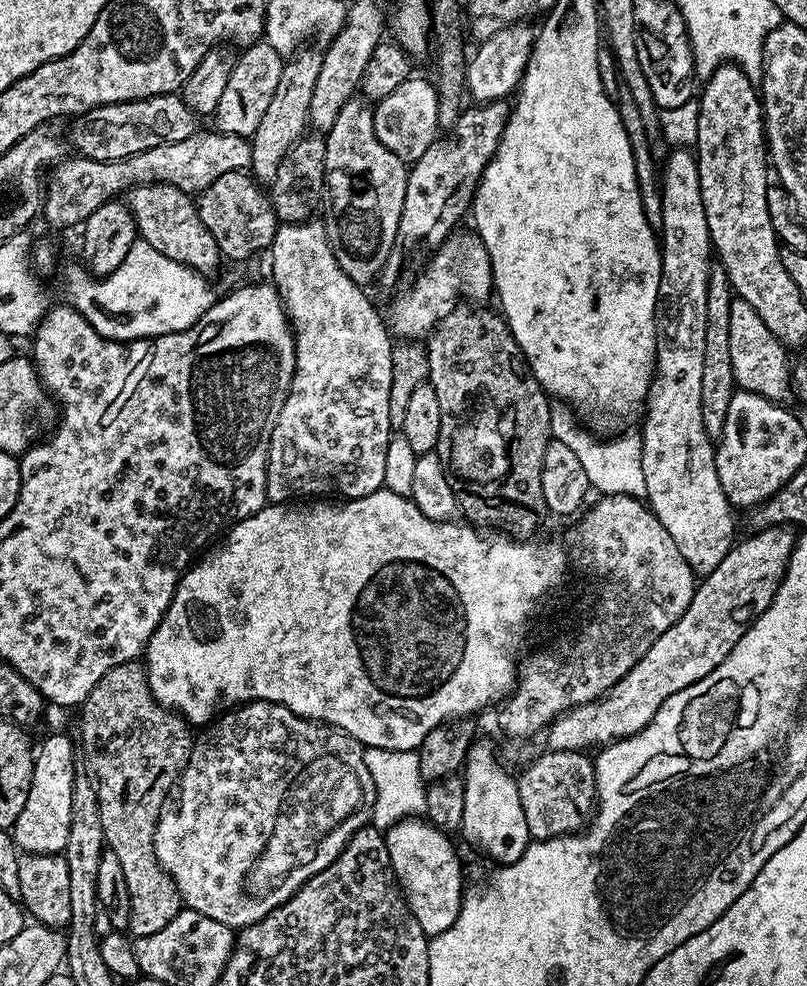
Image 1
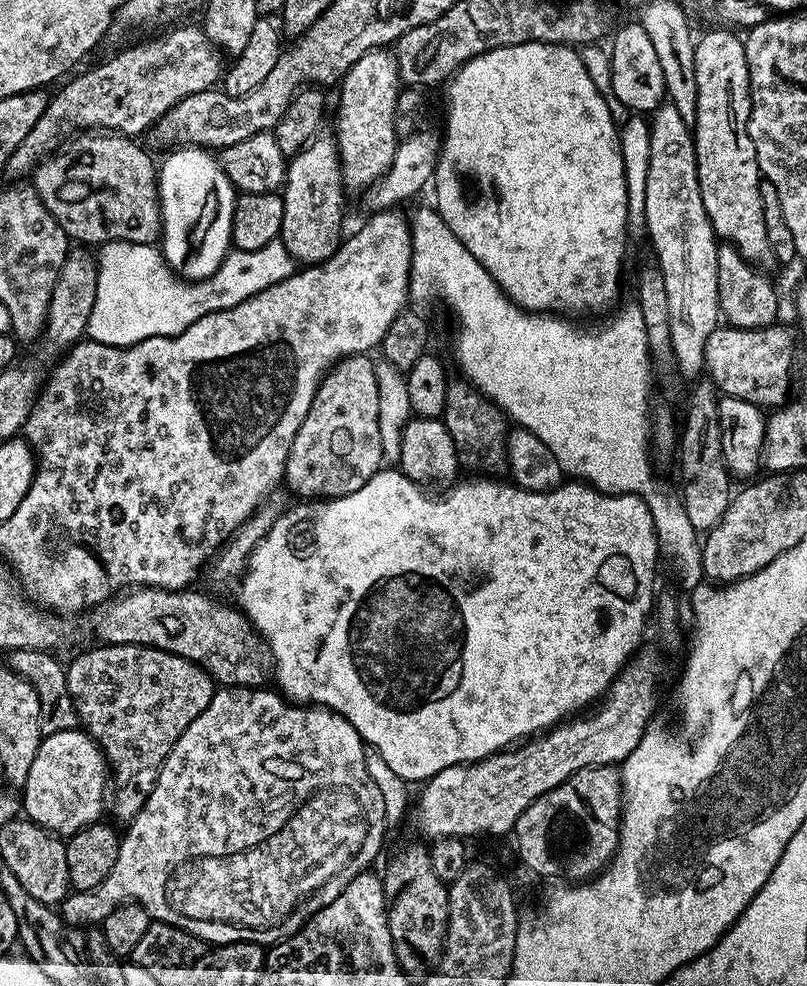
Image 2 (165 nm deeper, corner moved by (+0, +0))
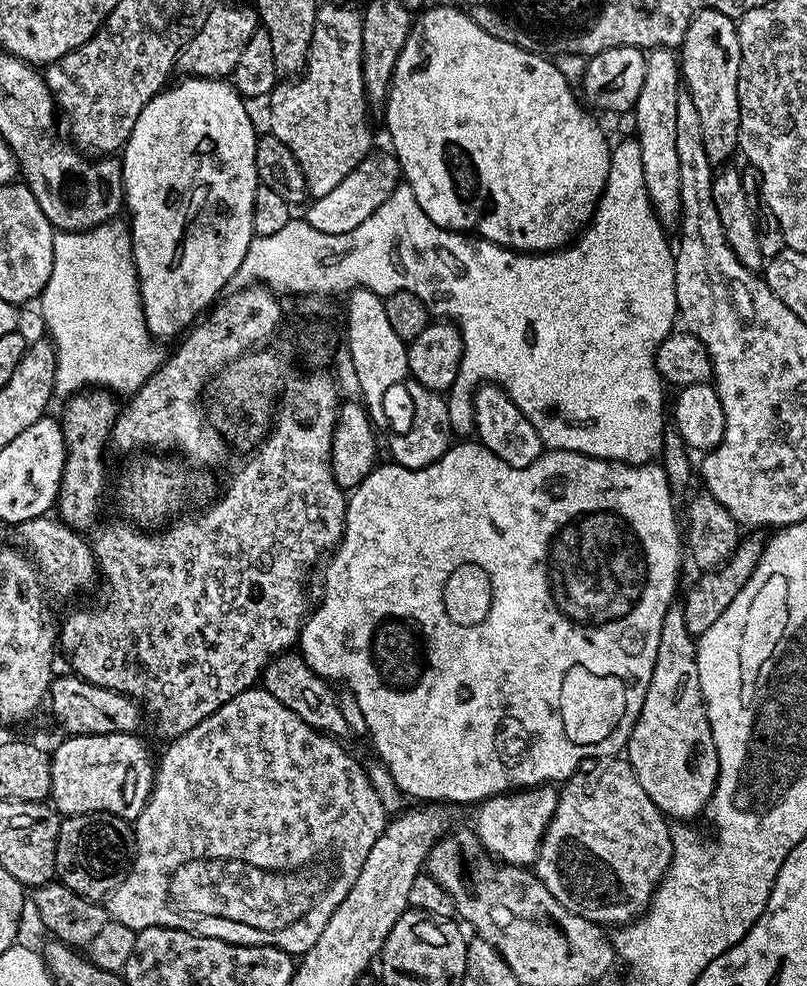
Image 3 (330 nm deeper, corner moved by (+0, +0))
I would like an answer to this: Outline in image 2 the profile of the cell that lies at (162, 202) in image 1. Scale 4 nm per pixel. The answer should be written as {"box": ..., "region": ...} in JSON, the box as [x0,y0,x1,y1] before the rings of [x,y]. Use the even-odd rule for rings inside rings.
{"box":[36,130,160,246],"region":[[[96,130],[69,139],[59,151],[37,163],[36,193],[73,241],[99,246],[111,240],[150,245],[160,240],[158,168],[154,160],[152,164],[147,150],[136,143],[140,142],[107,130]]]}

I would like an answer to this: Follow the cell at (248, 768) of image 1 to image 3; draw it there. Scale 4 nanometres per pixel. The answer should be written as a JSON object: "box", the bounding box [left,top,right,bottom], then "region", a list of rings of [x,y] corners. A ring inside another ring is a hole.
{"box":[106,686,386,954],"region":[[[263,686],[247,688],[242,694],[230,698],[230,702],[226,702],[218,710],[214,710],[214,714],[210,714],[205,720],[198,722],[198,726],[194,726],[194,730],[186,730],[186,734],[177,736],[175,740],[165,747],[168,749],[165,750],[164,757],[161,760],[159,757],[158,763],[155,765],[152,792],[148,795],[148,801],[142,810],[142,814],[134,821],[136,854],[132,857],[132,867],[128,875],[124,877],[124,880],[106,898],[109,917],[122,922],[122,926],[130,926],[137,930],[153,928],[154,926],[181,928],[187,932],[197,932],[199,936],[218,938],[231,944],[271,944],[272,947],[282,948],[289,954],[308,952],[310,946],[314,946],[314,942],[318,942],[318,934],[322,934],[322,930],[326,930],[326,922],[330,922],[330,914],[334,914],[334,910],[338,910],[342,898],[346,898],[346,894],[350,894],[350,886],[354,886],[354,878],[358,878],[358,870],[362,870],[362,862],[366,862],[366,854],[370,854],[370,849],[374,847],[374,842],[378,842],[378,838],[384,833],[386,823],[384,807],[370,782],[365,765],[363,763],[360,765],[354,757],[348,756],[347,750],[340,744],[343,743],[339,739],[325,736],[323,732],[315,732],[306,722],[302,722],[302,718],[298,718],[298,714],[294,714],[294,710],[286,710],[286,706],[282,706],[282,702],[278,702],[278,698],[274,698],[274,694],[267,692]],[[188,856],[190,858],[196,858],[196,856],[228,856],[228,858],[234,858],[234,856],[238,856],[238,858],[242,858],[240,864],[254,864],[258,868],[258,872],[262,872],[264,876],[276,876],[276,878],[288,880],[288,914],[290,914],[290,878],[316,878],[318,882],[324,880],[320,874],[298,874],[294,870],[294,864],[300,864],[300,862],[304,862],[310,856],[346,856],[346,858],[344,858],[344,876],[334,886],[332,894],[326,896],[324,904],[316,906],[310,912],[310,916],[306,920],[302,920],[300,924],[296,924],[294,928],[290,928],[286,932],[278,932],[272,938],[270,936],[262,938],[262,932],[224,932],[224,922],[218,922],[218,920],[208,920],[208,922],[206,920],[202,920],[202,922],[186,920],[182,916],[172,914],[170,910],[166,910],[162,906],[160,886],[164,886],[164,882],[160,884],[160,878],[166,878],[166,874],[174,866],[178,866],[180,862],[188,860]]]}

